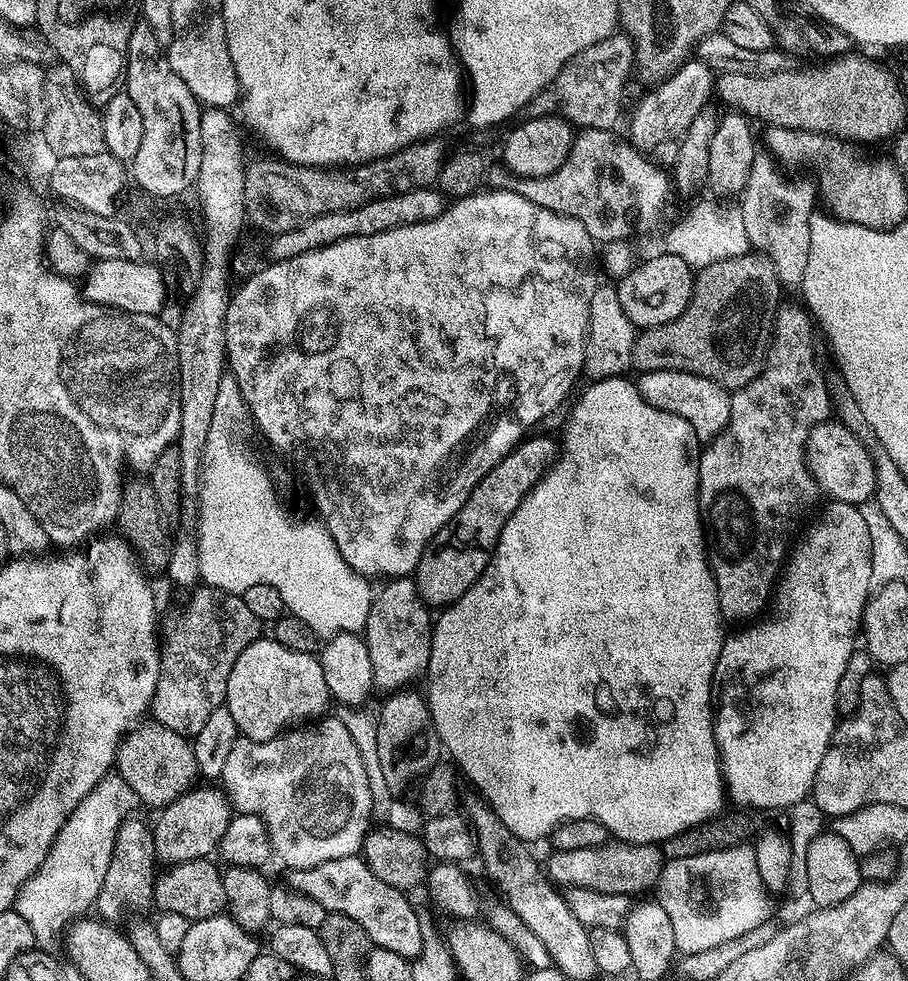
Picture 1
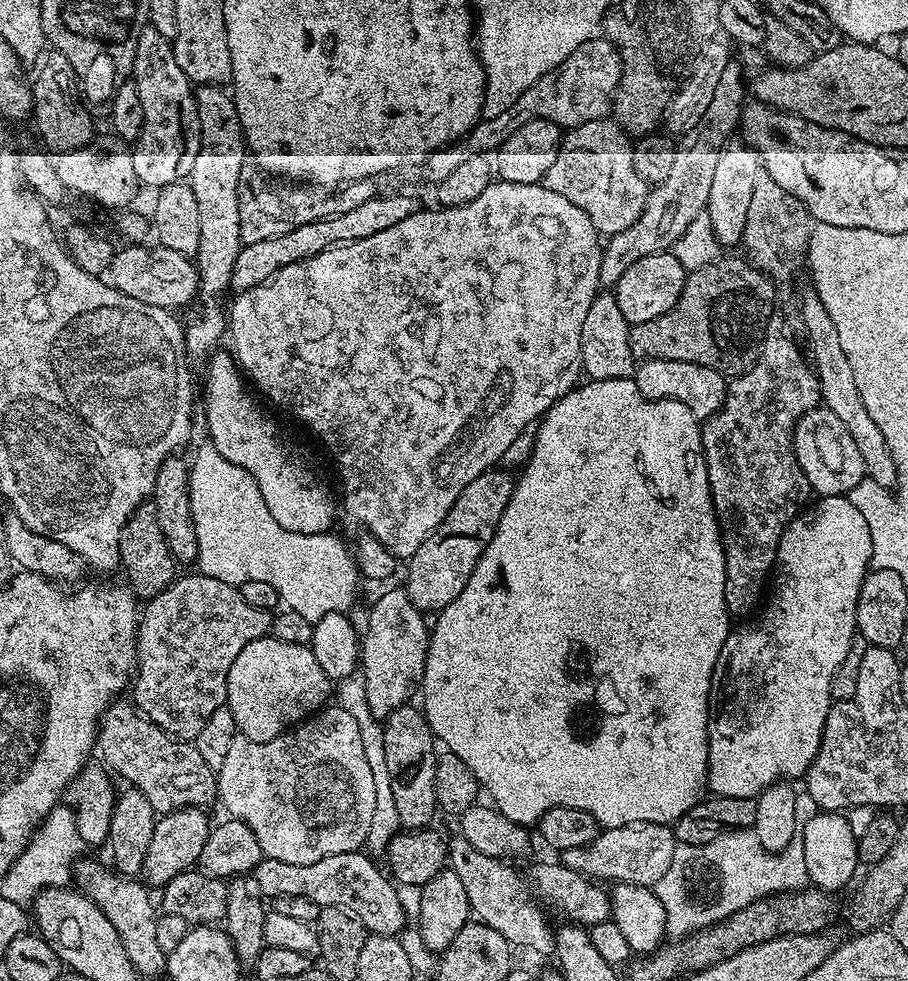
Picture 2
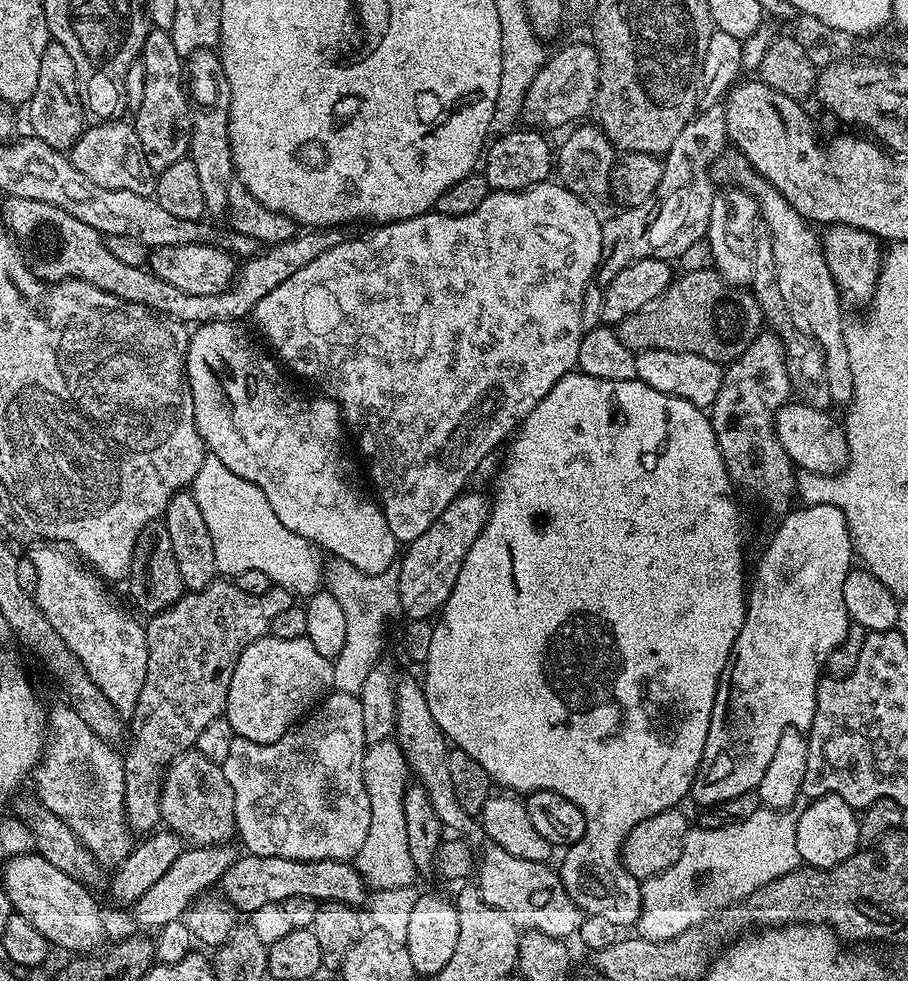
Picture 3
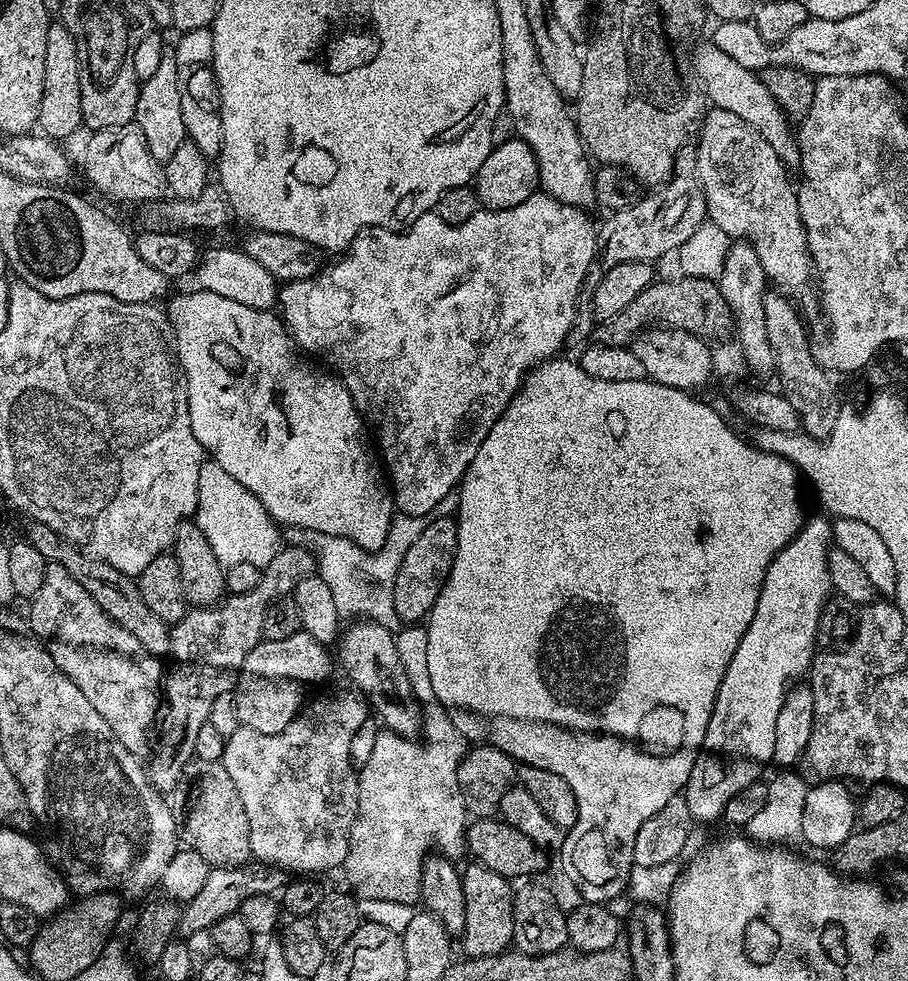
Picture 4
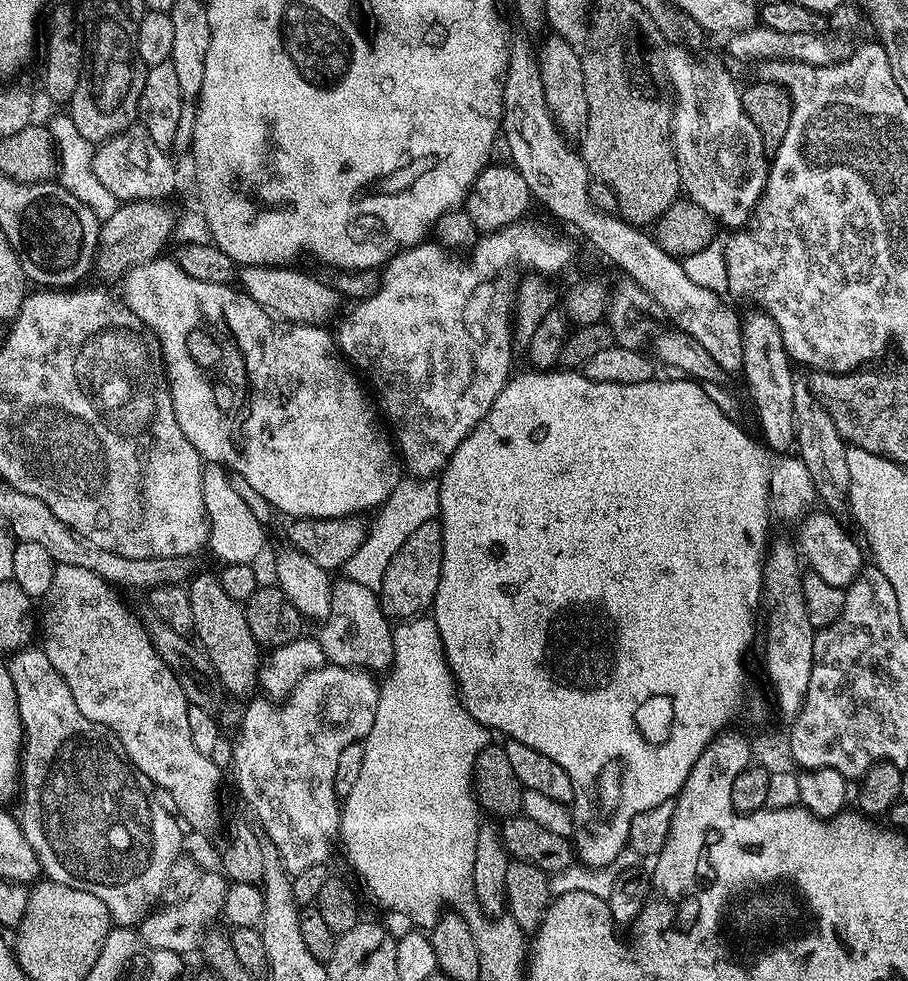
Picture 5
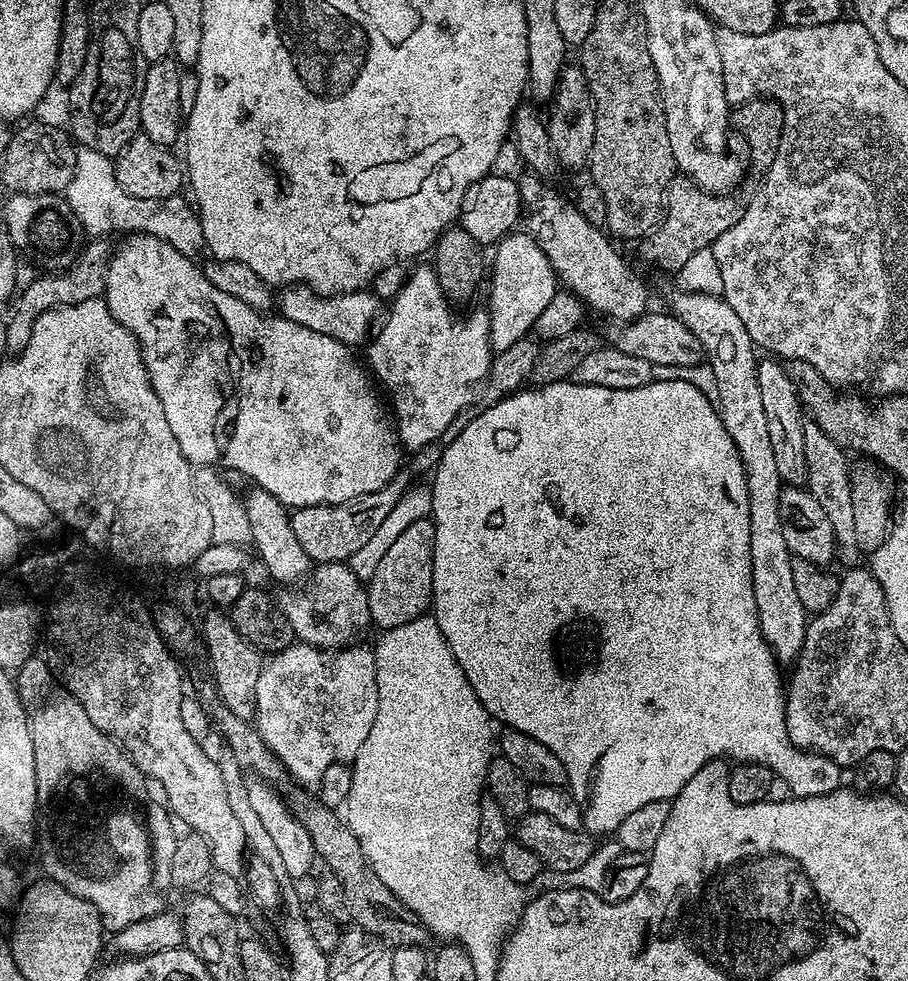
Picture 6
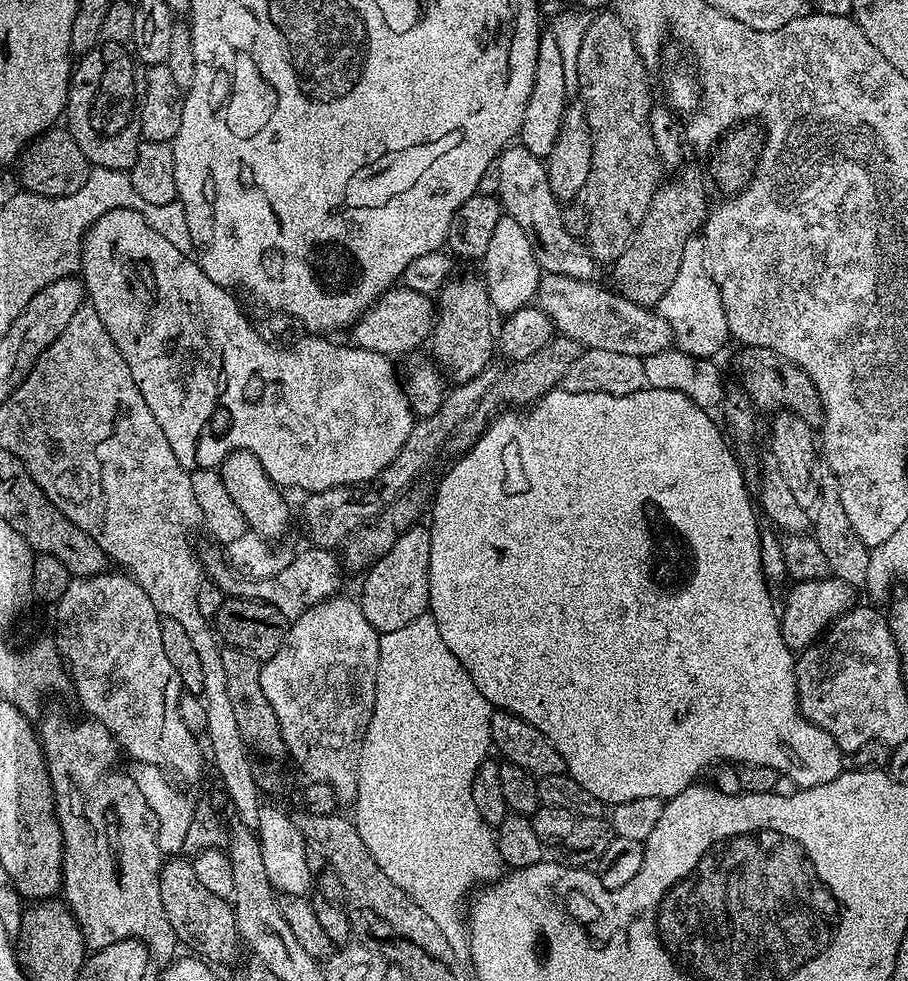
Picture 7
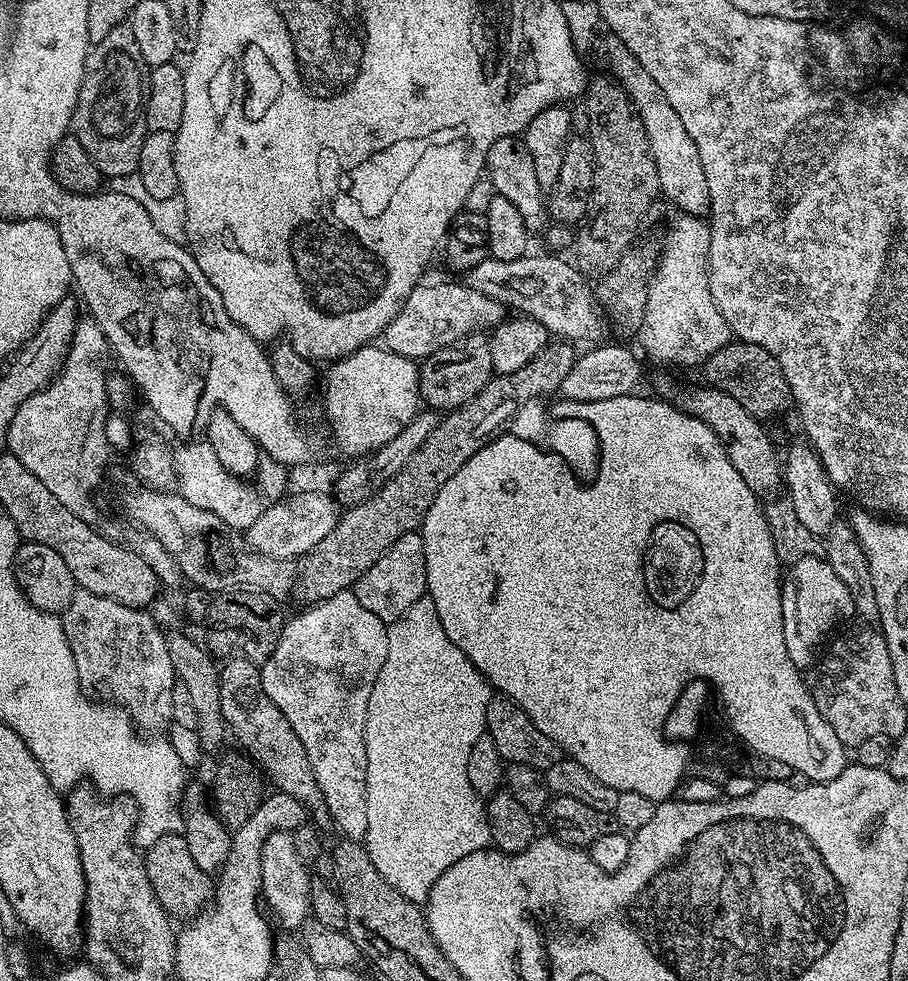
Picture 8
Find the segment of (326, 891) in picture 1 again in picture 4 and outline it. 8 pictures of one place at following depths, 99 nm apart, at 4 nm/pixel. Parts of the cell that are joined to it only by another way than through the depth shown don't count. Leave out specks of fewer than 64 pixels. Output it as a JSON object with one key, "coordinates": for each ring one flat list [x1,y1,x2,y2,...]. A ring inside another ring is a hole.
{"coordinates":[[249,862,240,868,212,868,202,890,183,905,178,925,179,931,185,932,183,933,185,937,192,936,195,932,207,933,222,918,237,915,242,905,250,898,279,893,285,884,284,869,273,868,271,864]]}

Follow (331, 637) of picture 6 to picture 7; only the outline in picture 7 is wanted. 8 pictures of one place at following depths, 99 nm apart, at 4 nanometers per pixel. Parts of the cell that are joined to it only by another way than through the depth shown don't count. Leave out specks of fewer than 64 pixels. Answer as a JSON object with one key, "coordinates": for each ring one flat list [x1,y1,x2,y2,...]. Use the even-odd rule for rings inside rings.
{"coordinates":[[216,546,211,547,202,552,202,568,207,579,213,580,229,597,265,600,270,606,277,608,283,616,298,617,306,610,310,610,312,606,318,606,318,602,328,600,341,591,340,568,342,569,342,564,337,553,327,548,308,546,301,556,293,555,289,565,279,570,278,574,274,574,273,577,266,577,265,580,252,580,241,579,229,567,221,549]]}

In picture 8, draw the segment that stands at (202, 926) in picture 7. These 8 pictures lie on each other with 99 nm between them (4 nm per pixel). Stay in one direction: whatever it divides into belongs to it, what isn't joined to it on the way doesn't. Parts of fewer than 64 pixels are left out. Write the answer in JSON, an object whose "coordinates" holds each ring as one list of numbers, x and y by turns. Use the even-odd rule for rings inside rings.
{"coordinates":[[173,834,158,838,158,842,154,842,154,846,150,846,143,853,143,858,156,900,163,906,169,917,184,922,199,916,205,908,209,907,214,896,213,877,209,873,198,870,183,835]]}

